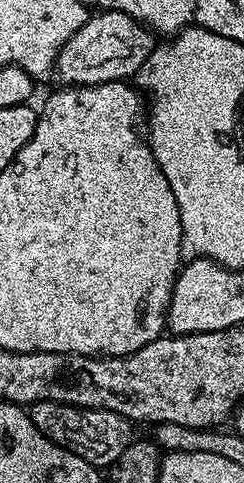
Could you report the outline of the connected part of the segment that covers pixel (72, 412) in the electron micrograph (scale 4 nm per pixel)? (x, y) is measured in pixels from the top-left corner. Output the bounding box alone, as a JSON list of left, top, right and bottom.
[28,401,135,467]

